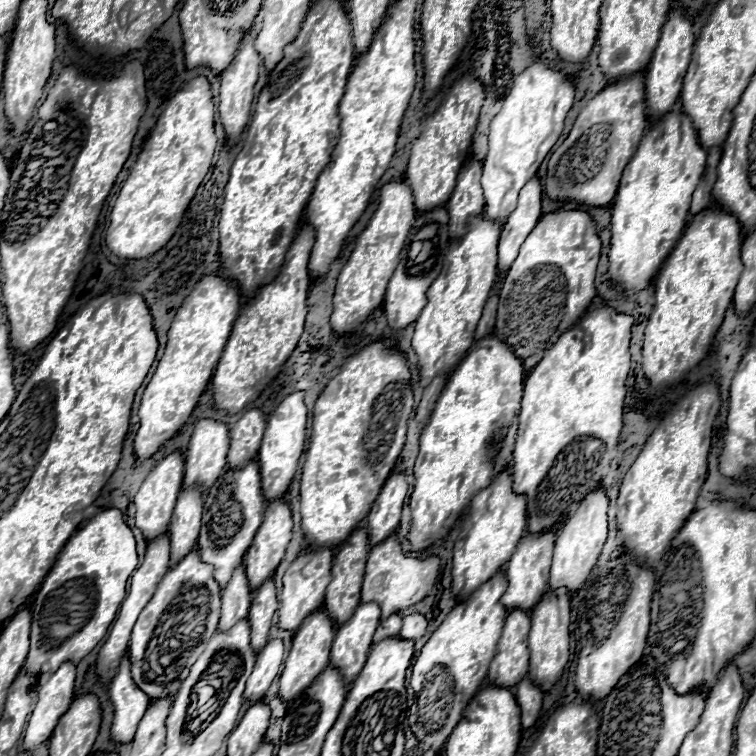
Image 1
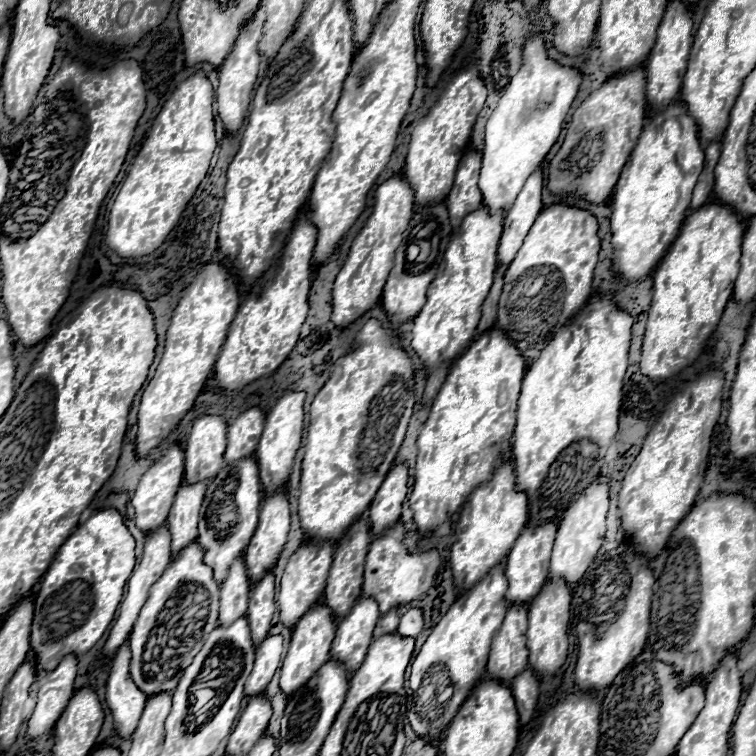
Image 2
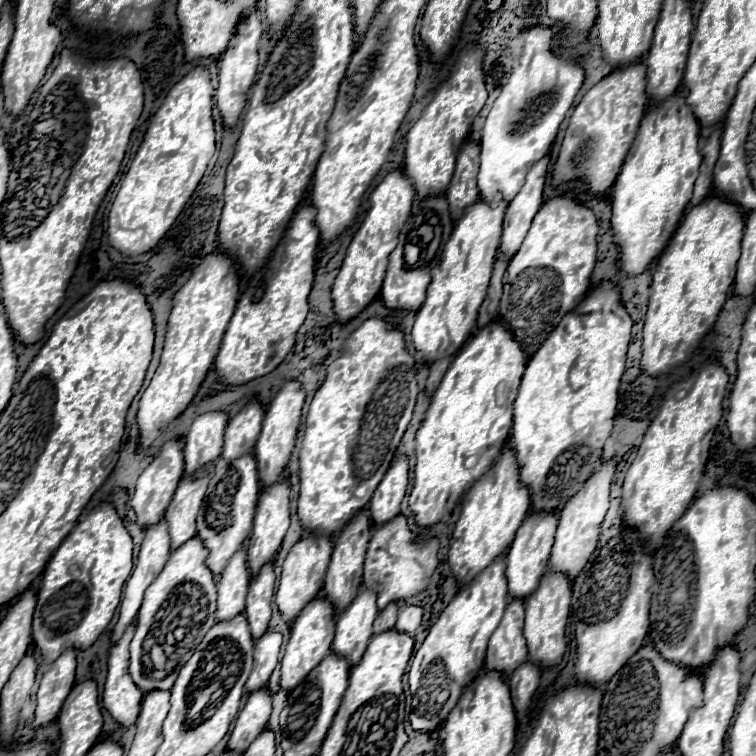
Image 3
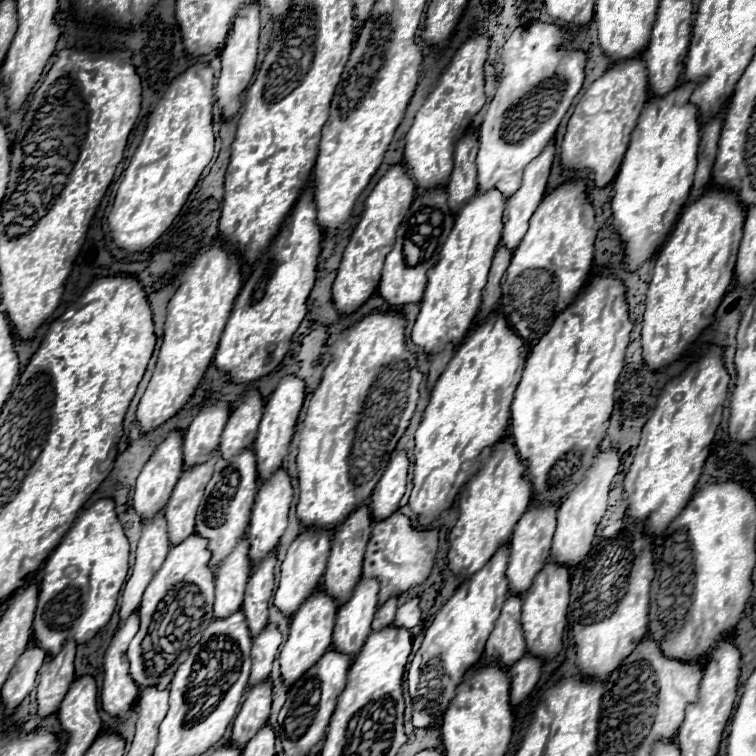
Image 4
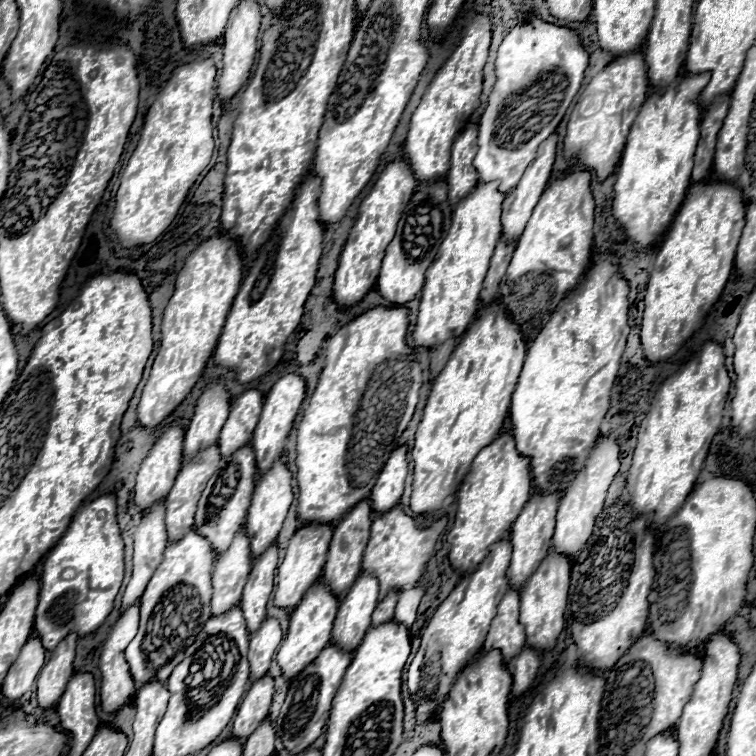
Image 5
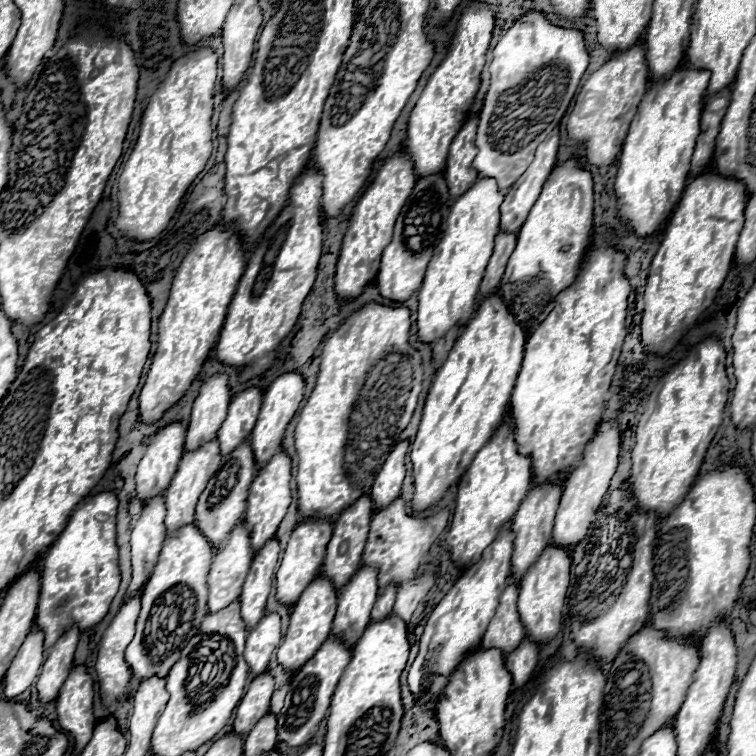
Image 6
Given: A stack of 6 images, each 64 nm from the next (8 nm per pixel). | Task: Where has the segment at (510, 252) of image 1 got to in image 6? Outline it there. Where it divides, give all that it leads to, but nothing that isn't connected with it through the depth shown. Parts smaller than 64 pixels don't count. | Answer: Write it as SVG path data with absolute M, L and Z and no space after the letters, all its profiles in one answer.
M554 128L548 134L548 138L538 146L534 162L518 178L514 188L506 194L506 198L500 206L500 212L502 212L500 228L502 230L510 230L510 232L520 230L520 226L526 220L530 208L538 200L538 194L542 190L544 180L548 178L548 174L552 172L552 168L556 164L558 140L560 140L560 134L558 134L558 128Z

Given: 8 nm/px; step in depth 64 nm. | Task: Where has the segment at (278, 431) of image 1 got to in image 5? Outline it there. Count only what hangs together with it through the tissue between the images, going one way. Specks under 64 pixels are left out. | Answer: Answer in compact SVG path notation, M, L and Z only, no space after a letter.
M298 374L282 376L272 386L272 390L266 394L262 414L260 414L260 422L258 422L258 426L254 430L254 436L252 436L252 448L256 452L256 466L258 466L260 472L266 472L272 466L272 462L282 456L286 436L292 428L294 416L298 414L298 408L300 408L302 400L304 400L304 380Z

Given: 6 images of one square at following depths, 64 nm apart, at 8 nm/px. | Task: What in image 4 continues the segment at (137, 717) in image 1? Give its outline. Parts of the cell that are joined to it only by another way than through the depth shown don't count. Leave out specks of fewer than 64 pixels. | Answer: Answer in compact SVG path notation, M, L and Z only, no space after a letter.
M130 614L130 618L116 630L110 646L104 654L104 684L102 684L102 708L118 718L128 718L130 708L138 698L138 686L128 674L128 658L126 648L134 634L138 632L138 614Z

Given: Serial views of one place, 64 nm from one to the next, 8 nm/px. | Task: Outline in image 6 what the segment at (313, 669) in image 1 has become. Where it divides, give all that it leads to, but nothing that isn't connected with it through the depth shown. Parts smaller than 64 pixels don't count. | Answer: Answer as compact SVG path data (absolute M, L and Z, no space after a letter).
M318 576L308 584L308 588L302 592L298 602L294 604L294 610L290 614L290 626L286 630L284 642L280 644L276 652L278 662L288 672L300 670L314 656L314 650L318 650L318 646L322 646L322 642L330 636L330 626L332 626L332 618L336 610L336 598L338 596L336 596L336 588L332 586L332 582L324 576Z

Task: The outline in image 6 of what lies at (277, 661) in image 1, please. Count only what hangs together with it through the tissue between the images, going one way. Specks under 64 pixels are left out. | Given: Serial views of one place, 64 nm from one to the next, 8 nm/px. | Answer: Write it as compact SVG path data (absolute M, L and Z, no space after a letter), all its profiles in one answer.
M276 612L264 614L262 620L248 632L244 658L246 658L246 662L250 666L250 672L254 676L262 674L262 670L268 668L270 656L278 648L280 638L282 638L280 616Z

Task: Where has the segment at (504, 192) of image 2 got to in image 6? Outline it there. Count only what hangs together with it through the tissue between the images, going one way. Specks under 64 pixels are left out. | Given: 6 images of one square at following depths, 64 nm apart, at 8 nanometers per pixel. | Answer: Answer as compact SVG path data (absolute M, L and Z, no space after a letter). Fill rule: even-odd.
M528 12L518 18L494 50L496 54L488 68L490 88L484 98L476 134L478 156L474 158L474 168L480 176L496 178L500 188L508 188L530 166L536 146L546 138L556 122L560 122L560 112L568 108L588 66L588 52L580 30L554 26L542 12ZM534 118L538 118L538 122L550 120L552 128L546 126L540 136L524 146L524 134L530 132L530 122L534 122Z

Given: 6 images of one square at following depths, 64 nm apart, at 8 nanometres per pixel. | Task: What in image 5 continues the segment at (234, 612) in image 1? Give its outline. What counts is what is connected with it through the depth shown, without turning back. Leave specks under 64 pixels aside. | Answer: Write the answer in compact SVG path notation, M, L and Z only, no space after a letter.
M238 530L230 550L222 552L212 570L212 614L222 614L236 606L242 596L242 588L252 570L250 538L246 530Z

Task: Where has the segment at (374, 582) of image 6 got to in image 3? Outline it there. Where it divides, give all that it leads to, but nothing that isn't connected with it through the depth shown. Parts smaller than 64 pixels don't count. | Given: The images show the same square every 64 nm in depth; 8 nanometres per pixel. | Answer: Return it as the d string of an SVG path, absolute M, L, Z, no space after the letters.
M360 586L354 602L350 602L350 606L338 614L332 652L346 656L352 666L358 664L372 638L372 622L376 614L378 608L374 588Z

